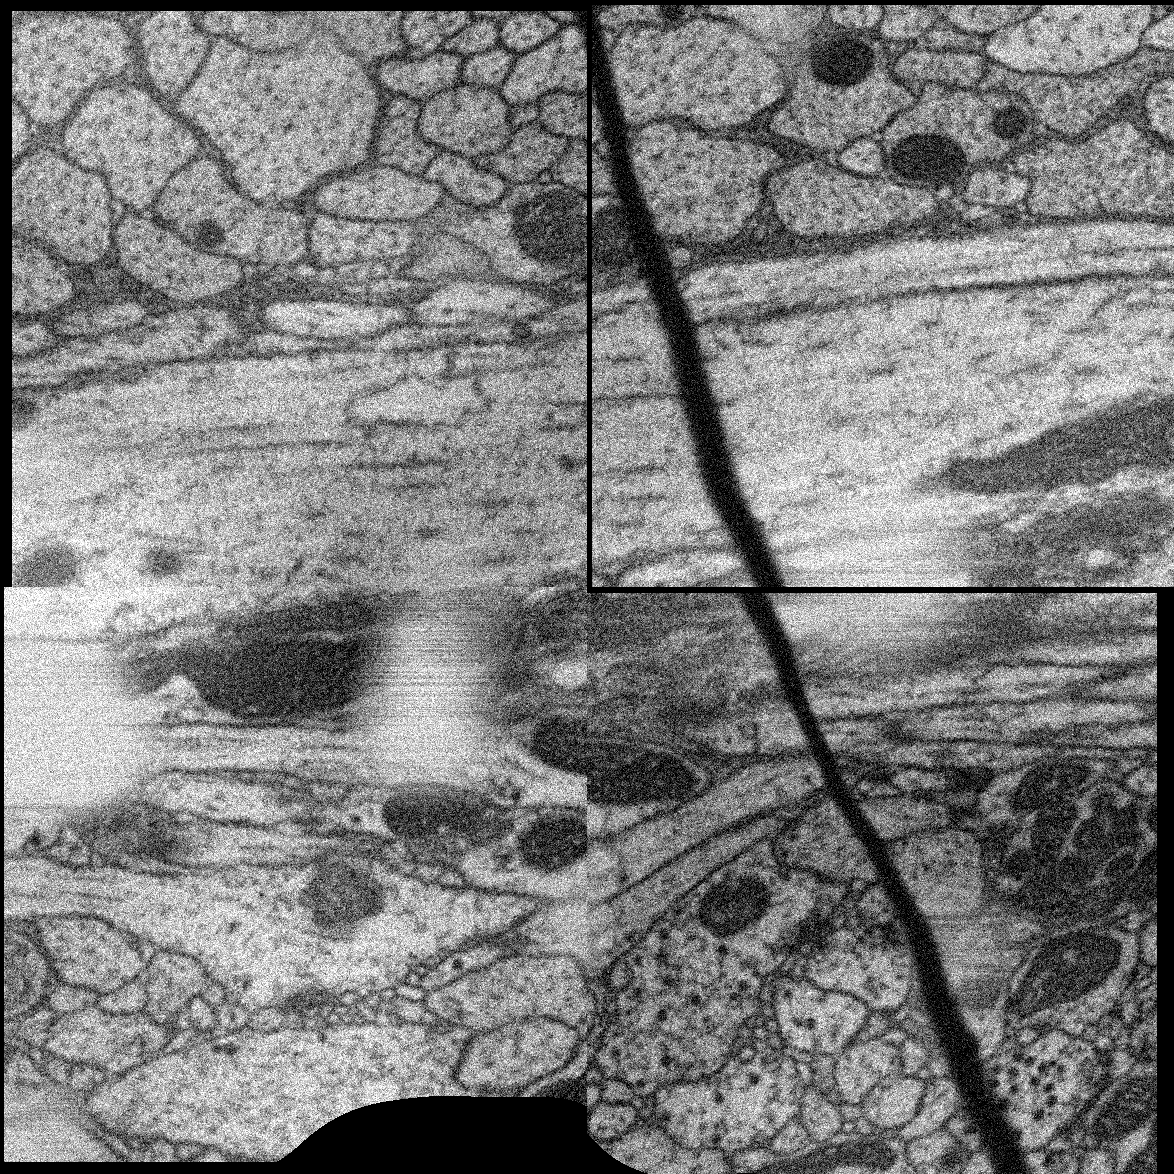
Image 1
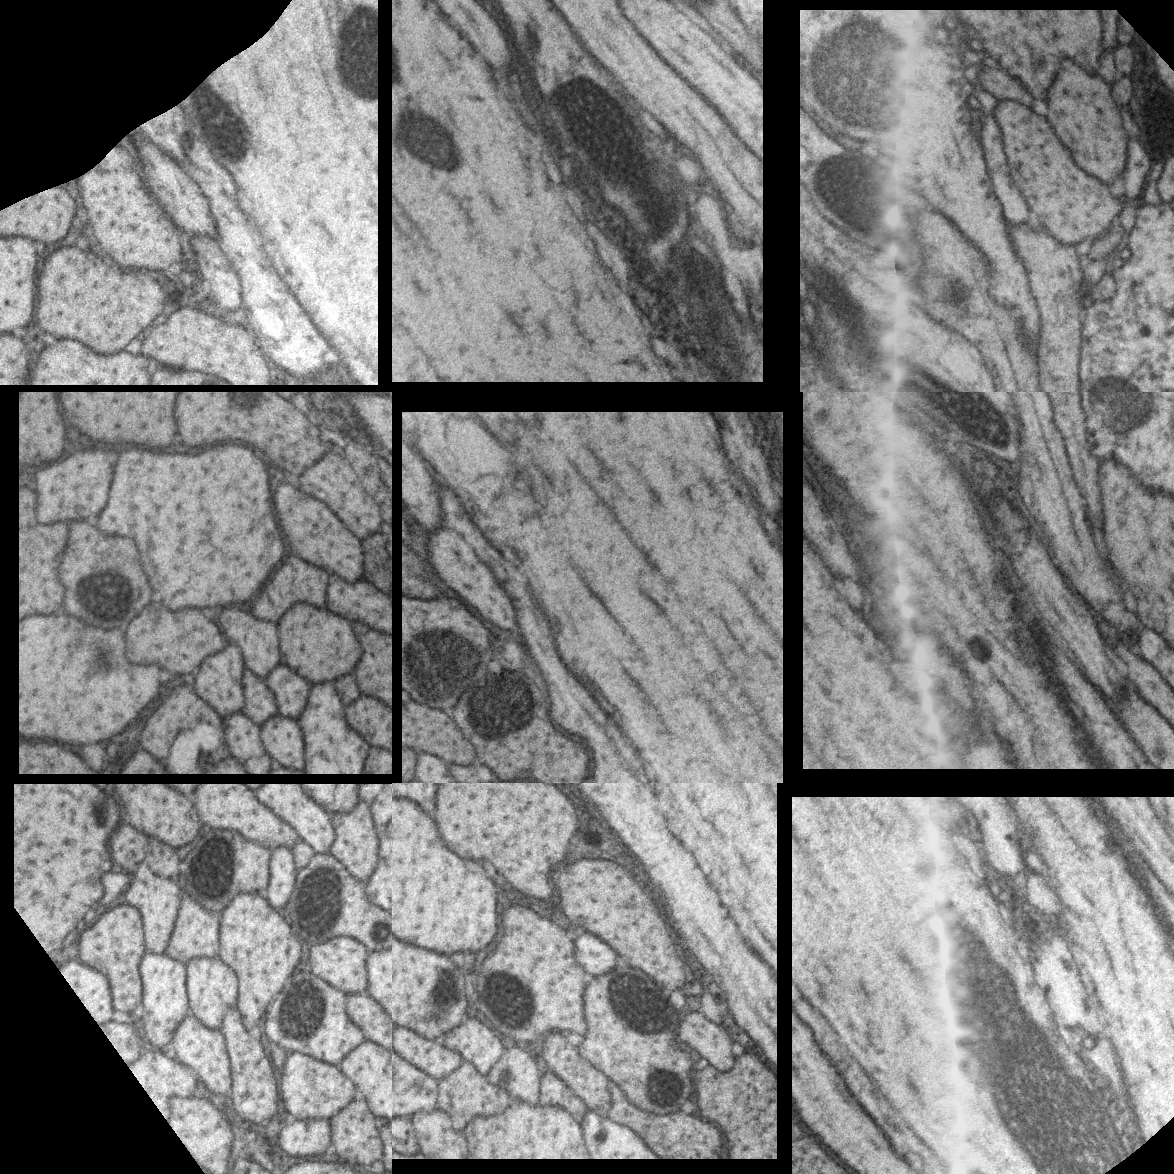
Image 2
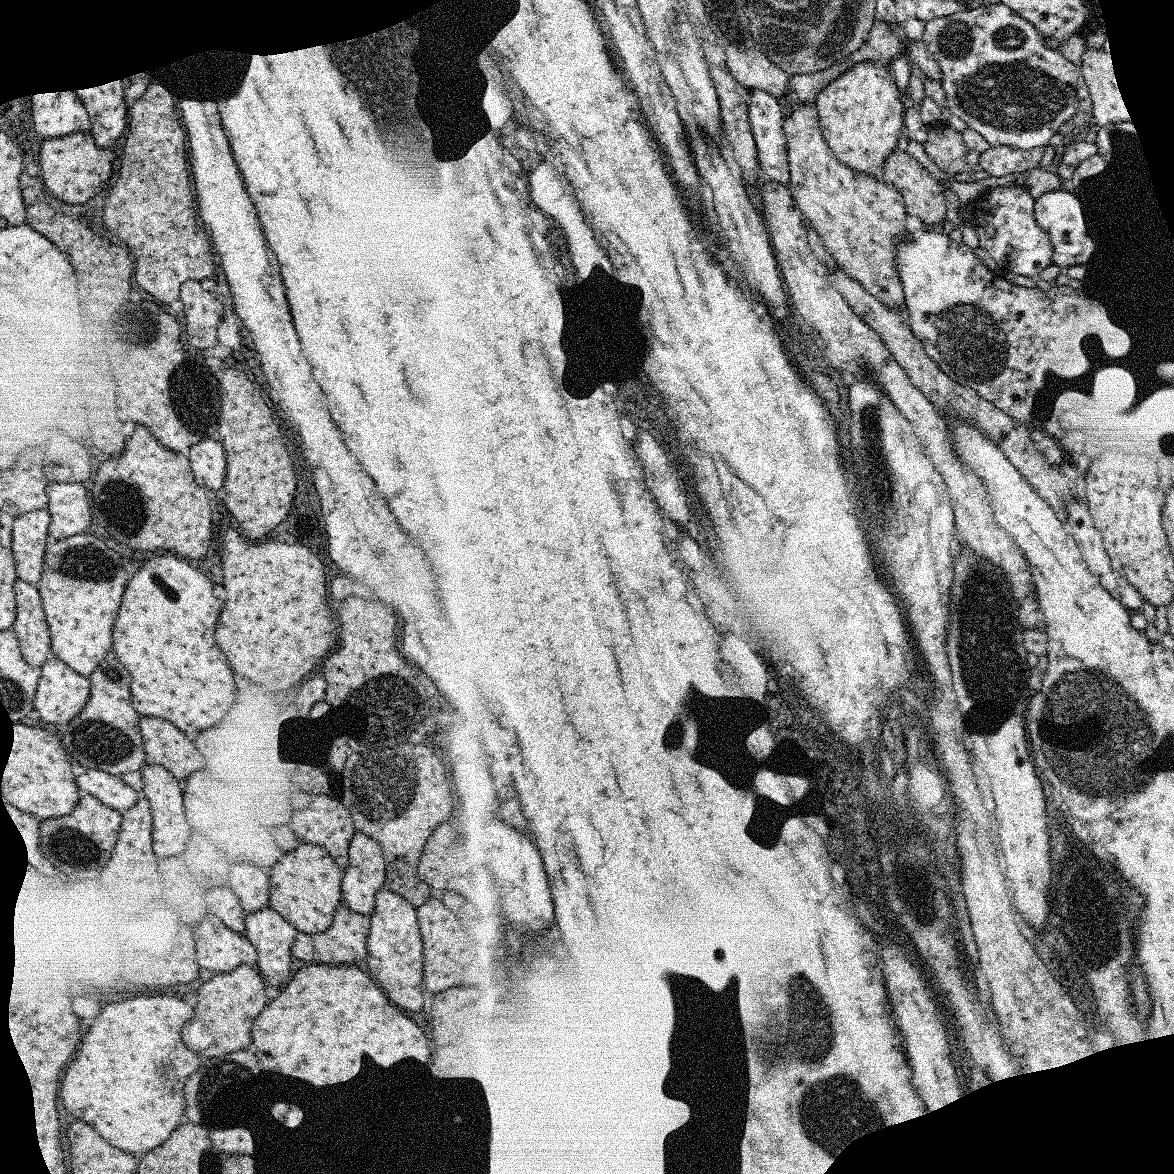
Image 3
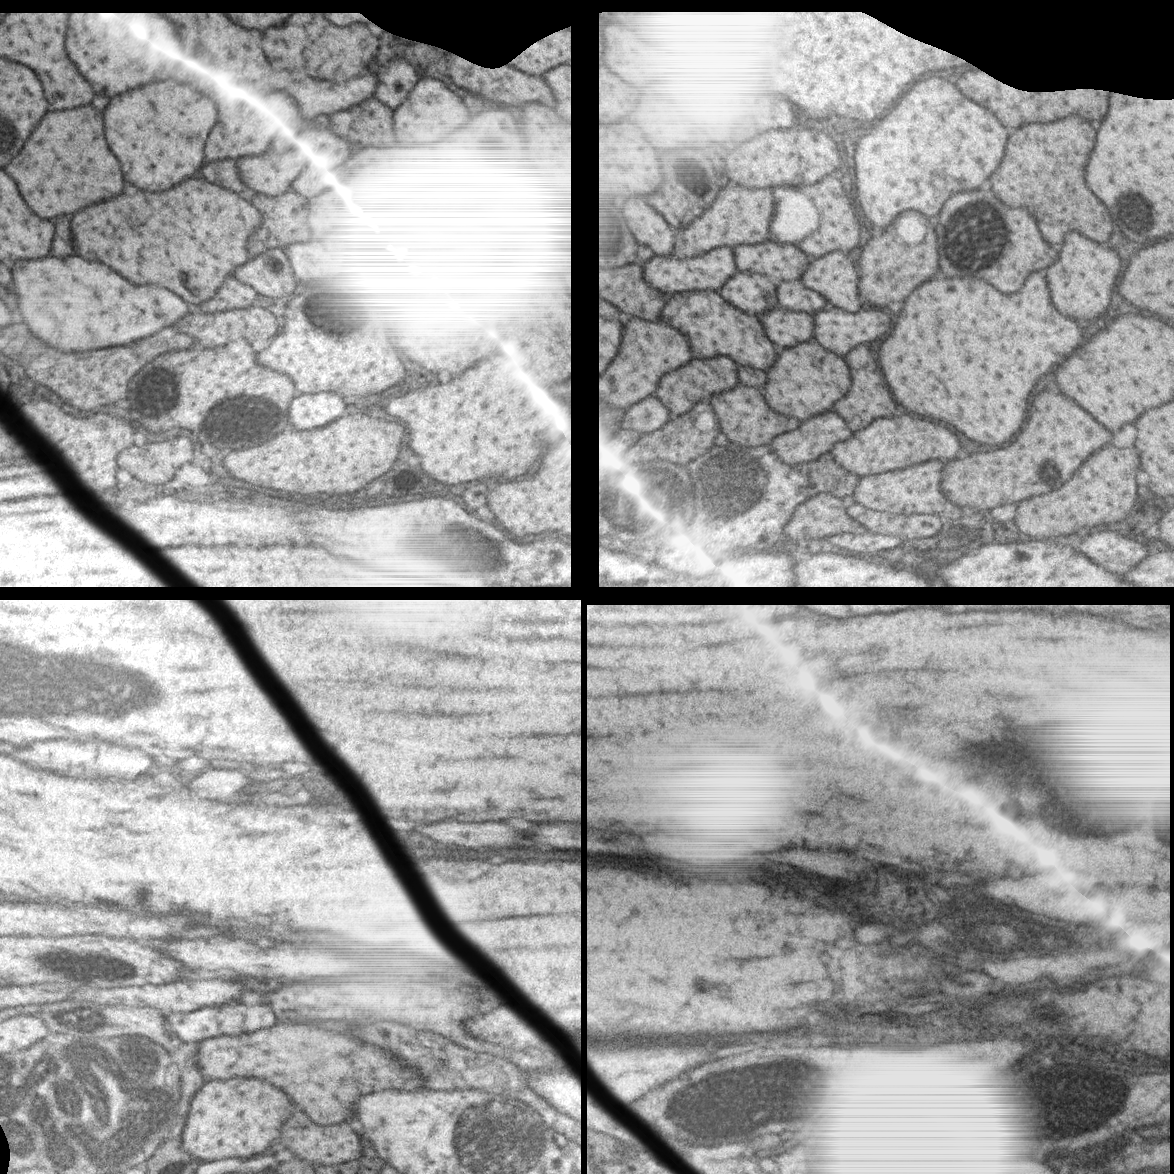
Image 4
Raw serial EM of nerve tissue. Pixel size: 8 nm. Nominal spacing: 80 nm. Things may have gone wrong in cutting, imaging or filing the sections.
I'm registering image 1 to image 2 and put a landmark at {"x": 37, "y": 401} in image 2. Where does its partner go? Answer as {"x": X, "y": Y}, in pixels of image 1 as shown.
{"x": 73, "y": 71}

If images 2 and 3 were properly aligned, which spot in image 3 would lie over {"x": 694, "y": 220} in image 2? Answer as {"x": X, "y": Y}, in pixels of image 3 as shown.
{"x": 885, "y": 748}

